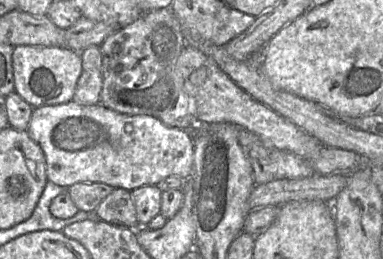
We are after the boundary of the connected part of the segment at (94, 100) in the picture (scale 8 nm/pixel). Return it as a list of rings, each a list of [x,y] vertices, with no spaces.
[[[89,46],[79,53],[82,59],[82,73],[73,100],[83,105],[99,104],[103,87],[101,47]]]

